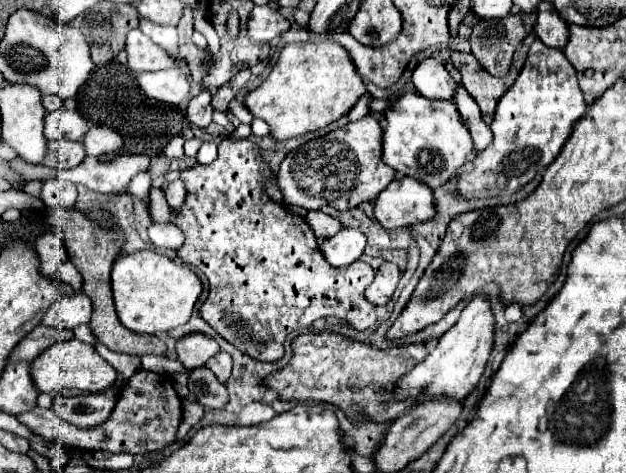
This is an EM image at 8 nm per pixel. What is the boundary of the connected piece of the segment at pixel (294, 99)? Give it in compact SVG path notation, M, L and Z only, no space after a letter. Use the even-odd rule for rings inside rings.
M304 41L288 43L282 49L268 79L254 91L246 93L244 105L254 117L270 125L274 141L286 141L320 131L348 115L352 105L364 93L366 87L344 47L334 41Z

